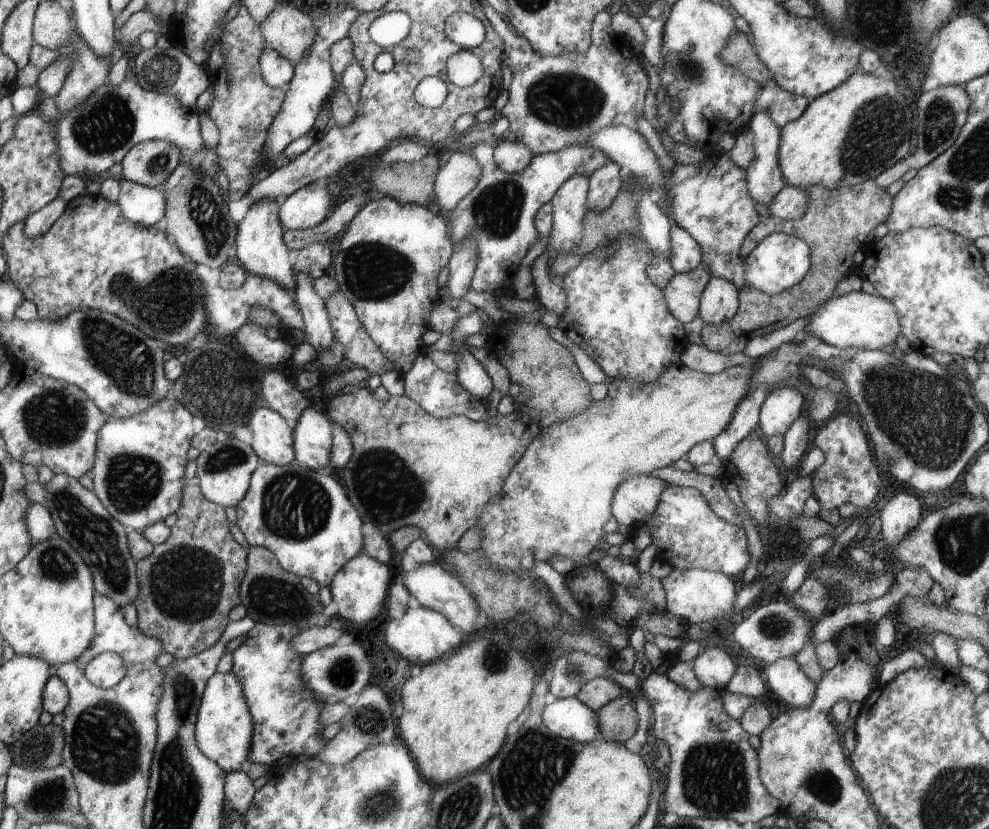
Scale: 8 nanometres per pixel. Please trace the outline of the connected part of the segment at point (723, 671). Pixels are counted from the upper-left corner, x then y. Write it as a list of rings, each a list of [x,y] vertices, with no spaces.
[[[711,644],[703,646],[692,664],[692,670],[702,685],[719,690],[726,689],[737,669],[728,653]]]

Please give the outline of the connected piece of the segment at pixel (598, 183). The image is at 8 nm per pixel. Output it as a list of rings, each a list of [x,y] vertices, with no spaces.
[[[614,162],[600,167],[590,178],[590,192],[587,196],[588,210],[603,213],[614,202],[621,191],[621,167]]]

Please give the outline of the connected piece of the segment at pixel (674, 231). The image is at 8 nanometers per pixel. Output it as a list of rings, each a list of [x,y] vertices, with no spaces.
[[[676,223],[670,231],[670,252],[668,260],[677,273],[694,270],[701,263],[701,250],[697,242]]]

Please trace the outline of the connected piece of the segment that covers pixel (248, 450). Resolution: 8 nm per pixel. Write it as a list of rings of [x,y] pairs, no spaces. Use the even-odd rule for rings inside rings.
[[[233,434],[224,440],[207,446],[196,458],[197,477],[203,494],[213,503],[222,506],[237,506],[247,496],[252,473],[258,468],[259,457],[248,443],[243,443]]]

